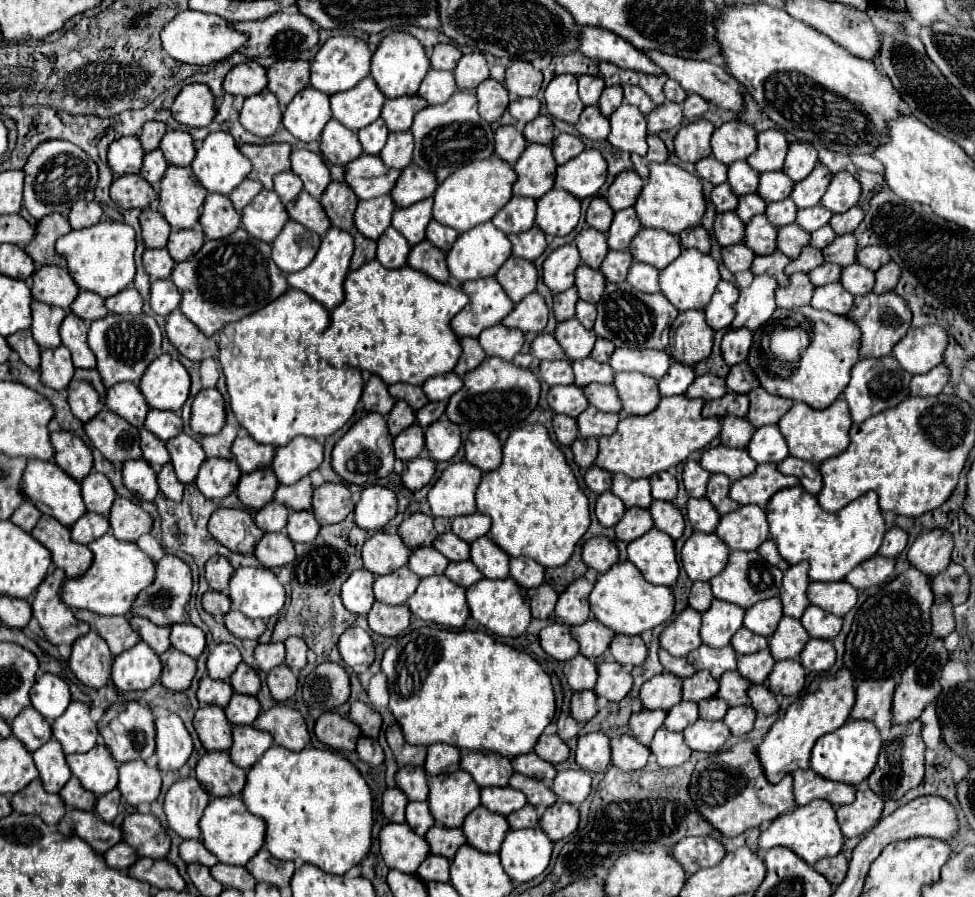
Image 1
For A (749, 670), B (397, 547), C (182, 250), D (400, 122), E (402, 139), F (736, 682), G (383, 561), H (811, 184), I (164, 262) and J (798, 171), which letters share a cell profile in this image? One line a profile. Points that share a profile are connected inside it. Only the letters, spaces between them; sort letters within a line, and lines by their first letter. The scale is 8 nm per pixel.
A
B G
C
D
E
F
H
I
J

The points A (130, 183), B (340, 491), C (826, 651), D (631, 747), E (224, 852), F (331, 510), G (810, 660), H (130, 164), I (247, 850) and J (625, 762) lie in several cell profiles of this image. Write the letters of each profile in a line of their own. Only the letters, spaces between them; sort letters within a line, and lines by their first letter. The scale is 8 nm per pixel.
A
B F
C G
D J
E I
H

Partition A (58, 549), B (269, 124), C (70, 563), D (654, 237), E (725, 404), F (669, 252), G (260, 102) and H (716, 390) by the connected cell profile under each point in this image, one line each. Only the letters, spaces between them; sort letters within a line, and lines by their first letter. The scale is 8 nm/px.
A C
B G
D F
E
H

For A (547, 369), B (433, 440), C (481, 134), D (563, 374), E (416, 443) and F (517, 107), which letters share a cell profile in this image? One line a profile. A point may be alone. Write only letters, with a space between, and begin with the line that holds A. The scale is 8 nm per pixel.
A D
B
C
E
F

